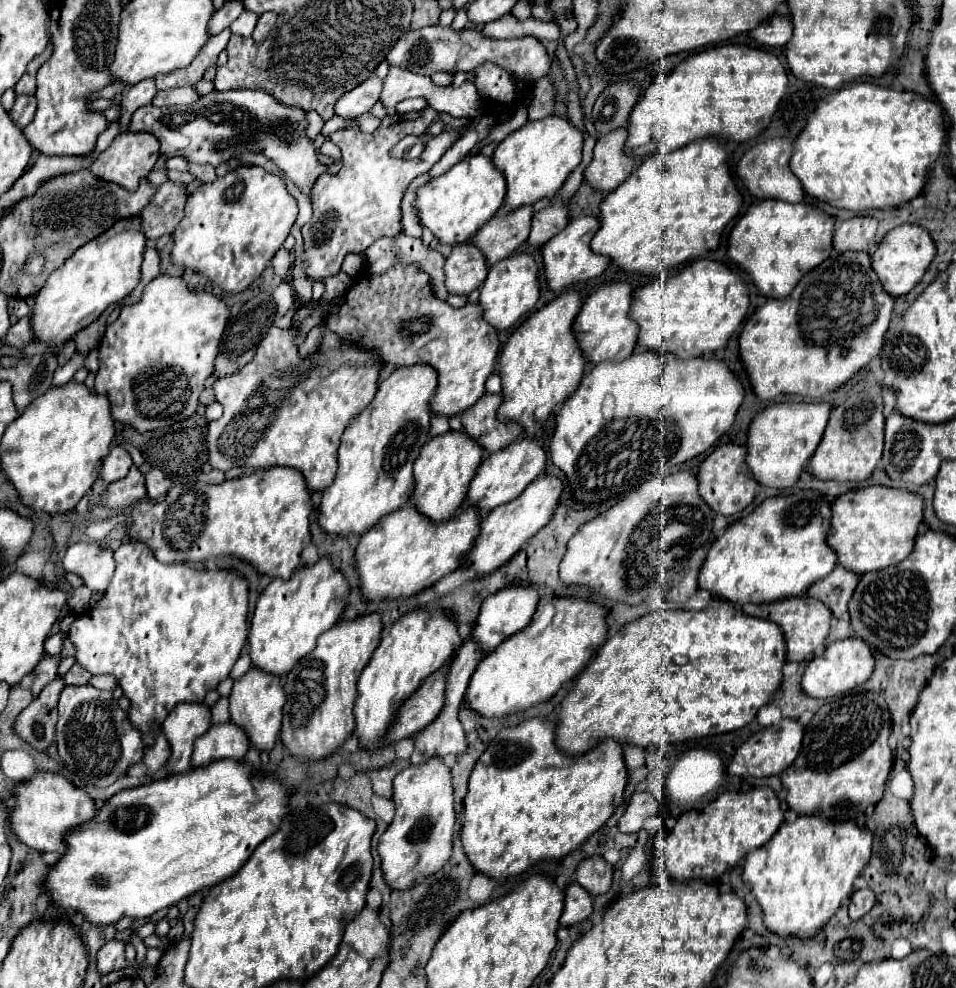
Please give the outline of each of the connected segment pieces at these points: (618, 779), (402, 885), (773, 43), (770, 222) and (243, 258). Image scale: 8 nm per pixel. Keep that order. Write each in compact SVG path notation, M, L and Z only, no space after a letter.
M530 719L516 727L502 729L478 759L464 799L464 825L460 833L464 853L476 873L500 881L524 873L538 861L564 859L598 831L622 803L628 781L622 747L608 739L580 757L568 757L554 745L554 731L556 725L546 719Z
M438 757L400 771L394 779L396 815L380 837L378 853L386 885L392 889L410 889L428 875L438 873L452 855L452 831L456 823L454 795L450 785L450 767Z
M774 15L772 19L764 21L756 29L752 29L748 35L758 45L764 45L764 47L784 47L786 41L792 37L792 25L790 25L788 17Z
M756 201L734 225L728 237L728 259L744 269L760 295L784 299L802 275L812 271L832 251L834 217L828 217L814 205L786 205L784 201Z
M242 165L188 195L184 217L172 233L172 263L204 275L226 293L242 293L282 247L296 217L298 205L278 175Z

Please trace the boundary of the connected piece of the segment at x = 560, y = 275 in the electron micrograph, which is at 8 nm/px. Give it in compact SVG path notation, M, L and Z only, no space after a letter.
M576 217L570 219L566 229L562 229L558 235L554 235L548 243L542 245L542 265L544 265L544 275L546 275L546 283L552 291L560 293L562 289L578 283L578 281L588 281L592 277L598 277L604 273L604 269L608 267L610 259L596 255L590 249L590 241L594 237L594 233L600 229L600 221L596 217Z

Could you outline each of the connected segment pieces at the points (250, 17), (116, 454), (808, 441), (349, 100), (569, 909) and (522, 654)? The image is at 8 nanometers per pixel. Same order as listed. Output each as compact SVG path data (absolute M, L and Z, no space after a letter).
M244 11L244 13L230 25L230 31L232 31L234 35L244 35L244 37L248 37L248 35L252 35L252 31L254 31L254 27L256 27L256 21L258 21L258 15L256 15L256 13Z
M110 447L110 453L102 459L102 469L100 469L100 477L106 483L114 483L122 477L126 477L128 469L132 467L132 459L126 453L126 449L122 447Z
M774 403L758 413L748 427L748 475L756 483L774 489L792 487L822 439L830 409L832 407L828 403Z
M372 75L362 85L358 85L358 89L352 89L346 95L342 95L334 111L342 119L358 119L362 113L368 113L372 109L380 93L382 93L382 81L376 75Z
M570 883L564 891L564 911L560 917L562 927L576 925L592 913L592 895L578 883Z
M542 597L530 625L518 631L518 635L502 641L494 651L490 651L490 657L484 657L478 663L464 695L468 709L480 713L482 717L504 717L548 701L564 683L572 681L604 645L608 633L606 615L608 611L604 607L598 607L590 601L570 597Z

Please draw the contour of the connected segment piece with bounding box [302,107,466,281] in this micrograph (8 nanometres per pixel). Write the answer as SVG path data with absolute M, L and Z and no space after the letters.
M426 107L414 113L414 119L400 119L392 123L392 117L384 117L382 125L374 133L362 133L356 129L344 129L330 135L330 141L336 143L342 151L342 169L338 175L322 173L314 187L310 189L314 215L302 227L304 237L304 263L306 263L306 277L312 281L324 281L326 277L340 271L340 265L348 253L364 255L364 251L382 237L396 237L402 231L400 219L402 209L400 201L406 187L418 175L432 169L432 165L442 157L442 153L460 137L460 127L466 119L454 119L446 113L440 113L444 131L434 137L422 157L414 161L402 161L390 157L390 149L406 135L422 135L428 125L434 123L436 111Z

